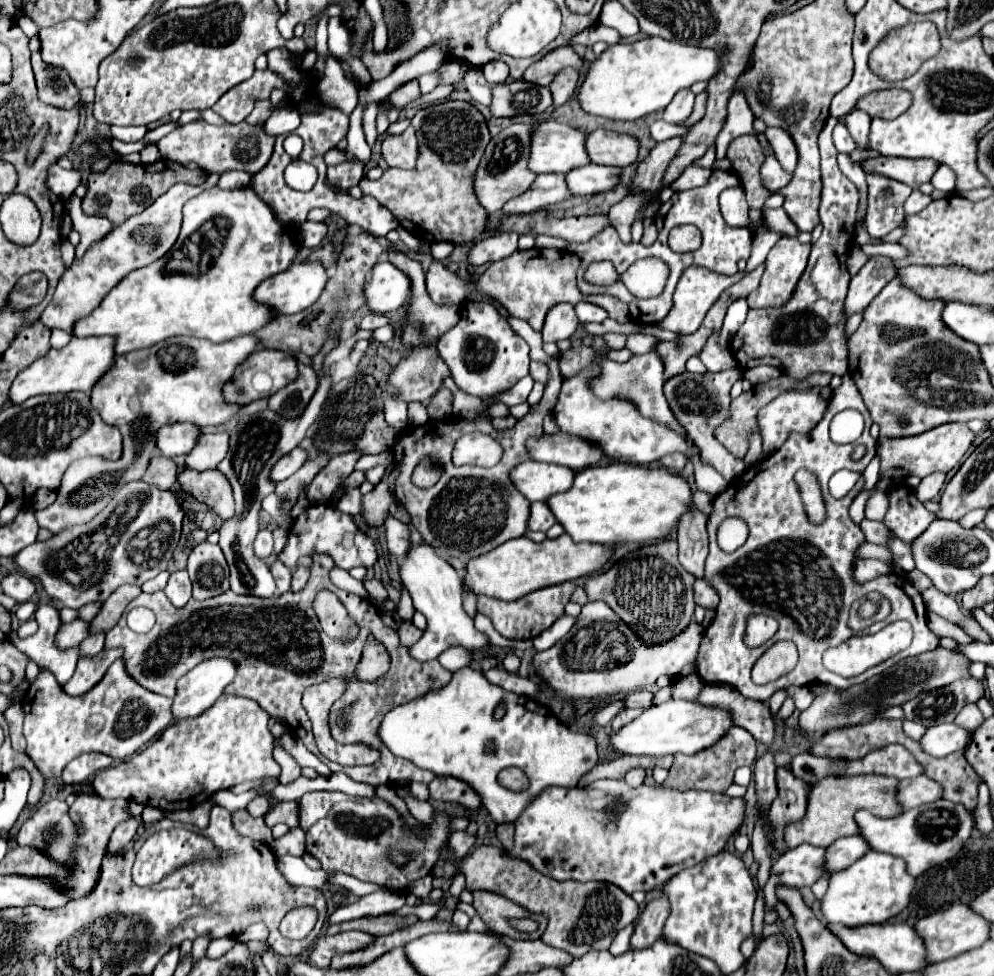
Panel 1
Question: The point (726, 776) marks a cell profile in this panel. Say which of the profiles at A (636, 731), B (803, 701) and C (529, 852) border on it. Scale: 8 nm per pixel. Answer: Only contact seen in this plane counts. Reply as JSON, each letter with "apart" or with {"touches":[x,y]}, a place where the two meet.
{"A":{"touches":[707,748]},"B":"apart","C":{"touches":[691,788]}}

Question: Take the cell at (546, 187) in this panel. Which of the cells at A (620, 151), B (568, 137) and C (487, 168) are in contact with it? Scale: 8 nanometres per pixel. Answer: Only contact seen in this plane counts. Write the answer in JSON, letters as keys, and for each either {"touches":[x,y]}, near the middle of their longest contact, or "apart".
{"A":"apart","B":{"touches":[552,172]},"C":{"touches":[522,193]}}

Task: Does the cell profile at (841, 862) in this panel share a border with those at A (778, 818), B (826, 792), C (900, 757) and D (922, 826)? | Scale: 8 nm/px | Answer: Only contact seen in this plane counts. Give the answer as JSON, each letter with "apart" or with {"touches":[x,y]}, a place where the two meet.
{"A":"apart","B":{"touches":[842,837]},"C":"apart","D":{"touches":[866,840]}}

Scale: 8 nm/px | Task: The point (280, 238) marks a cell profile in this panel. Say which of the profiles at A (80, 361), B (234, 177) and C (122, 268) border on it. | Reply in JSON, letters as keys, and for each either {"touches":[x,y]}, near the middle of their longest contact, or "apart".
{"A":{"touches":[100,335]},"B":{"touches":[231,188]},"C":{"touches":[148,263]}}

